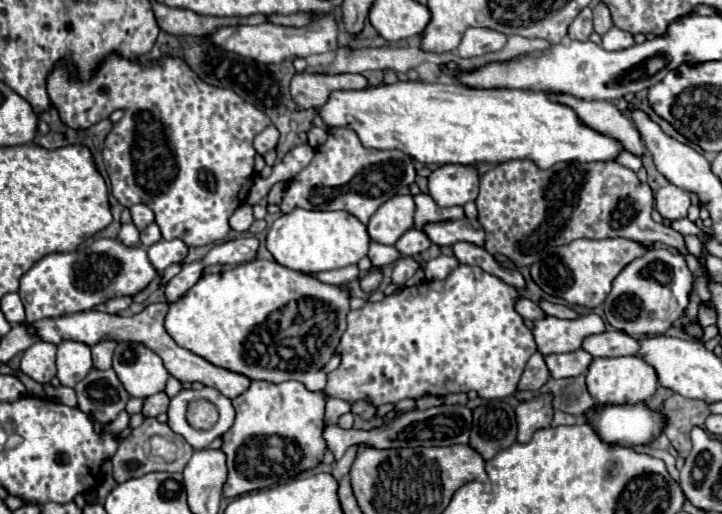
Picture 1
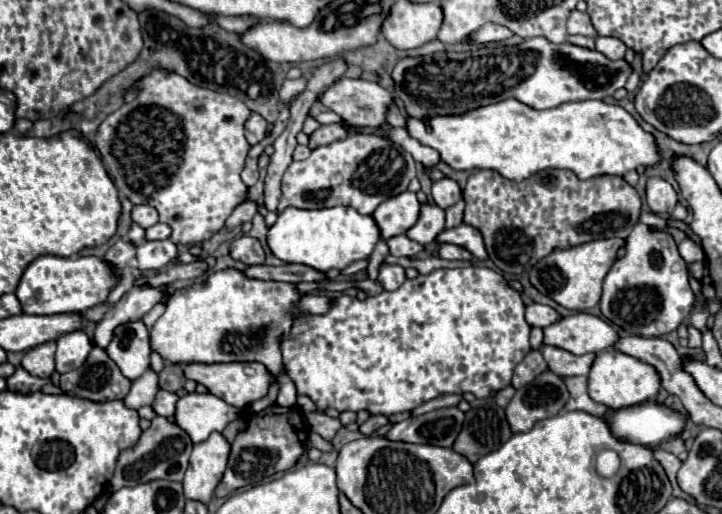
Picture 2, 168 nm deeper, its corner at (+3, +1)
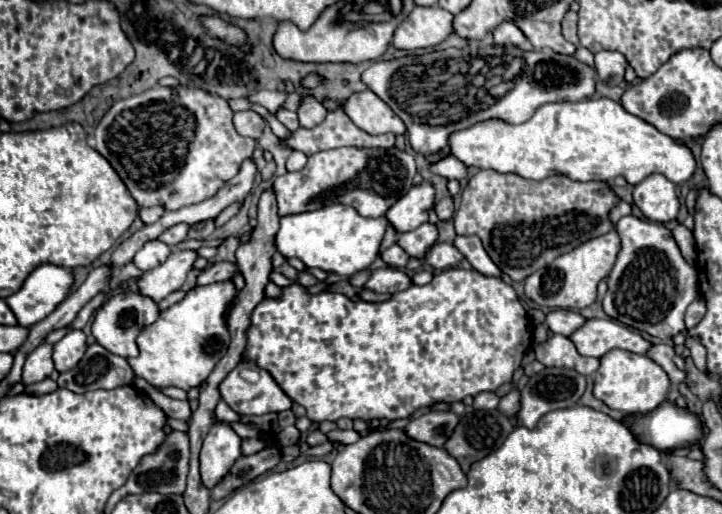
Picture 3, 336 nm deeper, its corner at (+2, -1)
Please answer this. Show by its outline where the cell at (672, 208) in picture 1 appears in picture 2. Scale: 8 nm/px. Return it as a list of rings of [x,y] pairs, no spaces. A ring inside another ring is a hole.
[[[648,178],[646,202],[654,214],[664,214],[676,206],[678,194],[674,192],[674,188],[664,178]]]

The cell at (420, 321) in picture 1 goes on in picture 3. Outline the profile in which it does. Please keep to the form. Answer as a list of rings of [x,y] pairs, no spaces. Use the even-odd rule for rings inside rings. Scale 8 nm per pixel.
[[[449,268],[449,270],[441,270],[433,276],[433,280],[425,286],[415,286],[411,284],[407,290],[393,294],[389,300],[385,302],[363,302],[363,300],[349,300],[343,294],[329,294],[329,292],[321,292],[321,294],[307,294],[305,288],[301,284],[293,284],[289,288],[283,288],[283,296],[279,300],[273,298],[263,298],[257,308],[253,310],[251,316],[251,328],[247,330],[247,346],[243,352],[243,360],[255,360],[261,368],[265,368],[275,382],[283,388],[283,392],[297,404],[305,406],[307,410],[307,418],[313,422],[323,422],[323,420],[333,420],[337,422],[339,418],[347,416],[347,418],[361,418],[365,422],[377,418],[385,418],[385,420],[399,420],[399,418],[407,418],[413,412],[431,406],[433,402],[459,402],[465,396],[477,396],[479,392],[491,390],[495,392],[499,386],[511,382],[513,372],[521,366],[525,352],[529,350],[533,340],[533,324],[527,318],[525,308],[521,306],[517,292],[513,290],[513,286],[505,284],[501,278],[493,278],[493,276],[483,276],[477,270],[463,270],[463,268]]]

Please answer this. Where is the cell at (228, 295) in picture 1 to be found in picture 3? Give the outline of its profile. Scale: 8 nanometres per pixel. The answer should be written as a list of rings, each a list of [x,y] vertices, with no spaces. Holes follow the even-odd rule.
[[[215,282],[189,290],[181,302],[161,312],[151,326],[141,330],[137,338],[139,356],[127,358],[133,372],[155,388],[177,386],[189,390],[199,386],[203,380],[207,380],[215,364],[227,354],[231,344],[227,312],[235,296],[237,288],[233,282]]]

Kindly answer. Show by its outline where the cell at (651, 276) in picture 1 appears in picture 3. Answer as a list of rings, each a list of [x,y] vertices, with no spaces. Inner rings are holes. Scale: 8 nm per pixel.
[[[625,216],[617,222],[617,232],[621,236],[621,252],[609,274],[609,290],[603,298],[605,314],[653,338],[673,338],[685,330],[685,310],[699,296],[695,268],[685,262],[671,230],[663,224]]]

